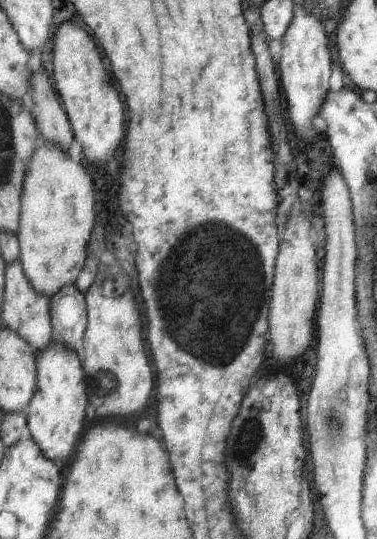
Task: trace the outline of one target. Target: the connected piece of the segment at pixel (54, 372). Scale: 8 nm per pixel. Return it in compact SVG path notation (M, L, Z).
M53 343L37 355L37 381L34 396L26 407L27 425L34 444L41 450L46 459L54 463L66 463L76 443L84 433L84 419L86 419L86 379L78 363L78 355L74 355L62 343Z

